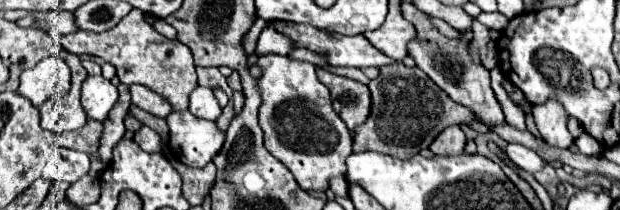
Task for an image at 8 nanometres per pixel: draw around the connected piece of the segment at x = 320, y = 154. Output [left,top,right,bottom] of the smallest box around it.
[258,54,352,190]

